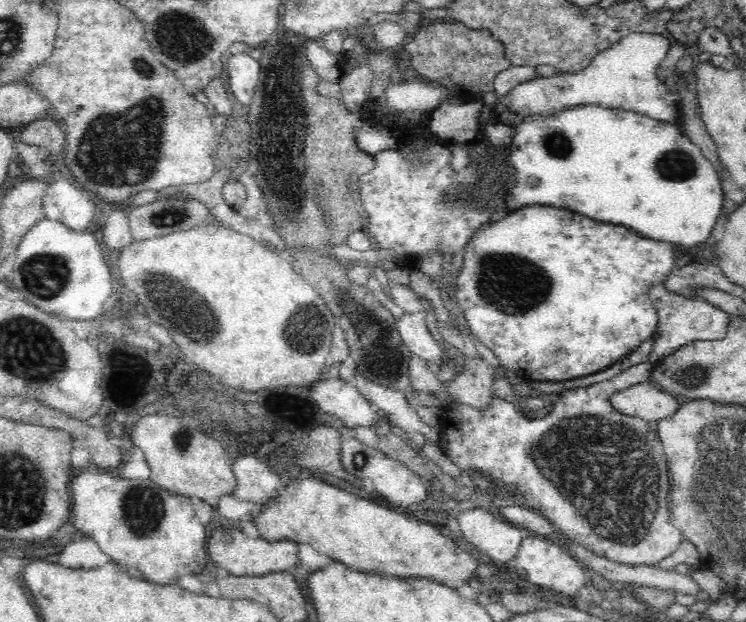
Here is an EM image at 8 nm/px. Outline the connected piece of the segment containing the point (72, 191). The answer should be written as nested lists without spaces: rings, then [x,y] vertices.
[[[67,174],[54,179],[47,188],[42,208],[46,219],[60,221],[70,230],[80,232],[93,228],[94,196]]]

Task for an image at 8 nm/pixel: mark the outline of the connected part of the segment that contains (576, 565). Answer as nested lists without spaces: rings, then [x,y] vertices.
[[[531,533],[522,540],[512,563],[512,569],[516,578],[526,579],[534,585],[560,593],[566,598],[575,598],[578,590],[585,586],[588,579],[587,569],[564,548],[547,537]]]

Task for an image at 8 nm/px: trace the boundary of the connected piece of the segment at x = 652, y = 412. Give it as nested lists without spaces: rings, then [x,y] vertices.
[[[640,382],[626,390],[618,390],[612,394],[610,402],[622,414],[648,422],[668,418],[680,407],[674,394],[655,387],[651,382]]]

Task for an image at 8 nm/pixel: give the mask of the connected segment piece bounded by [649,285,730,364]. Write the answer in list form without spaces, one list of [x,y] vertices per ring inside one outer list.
[[[654,285],[649,290],[649,300],[657,310],[658,326],[657,339],[654,341],[650,362],[660,362],[662,358],[670,356],[674,350],[682,348],[684,344],[694,342],[694,340],[722,340],[726,336],[730,322],[727,312],[710,304],[704,299],[694,297],[684,297],[678,293],[668,293],[664,285]]]

